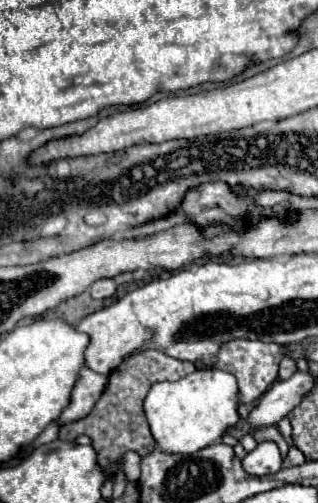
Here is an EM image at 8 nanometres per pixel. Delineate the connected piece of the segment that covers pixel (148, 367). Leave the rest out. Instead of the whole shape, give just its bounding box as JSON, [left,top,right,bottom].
[59,350,183,474]

